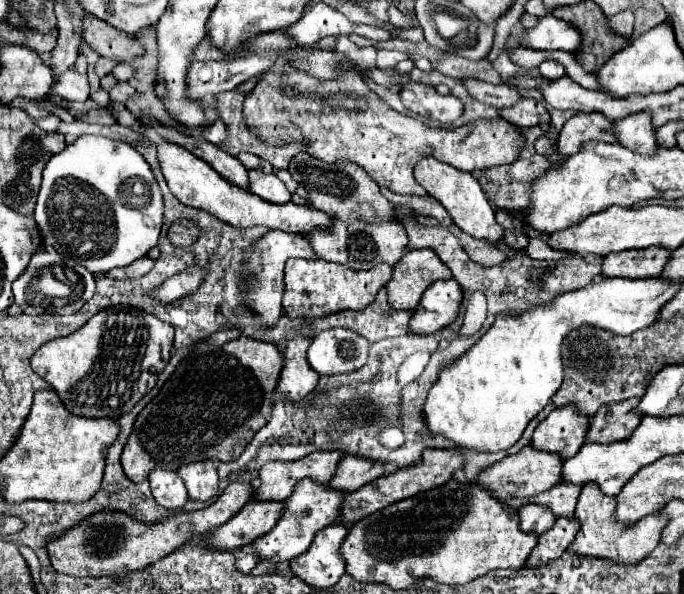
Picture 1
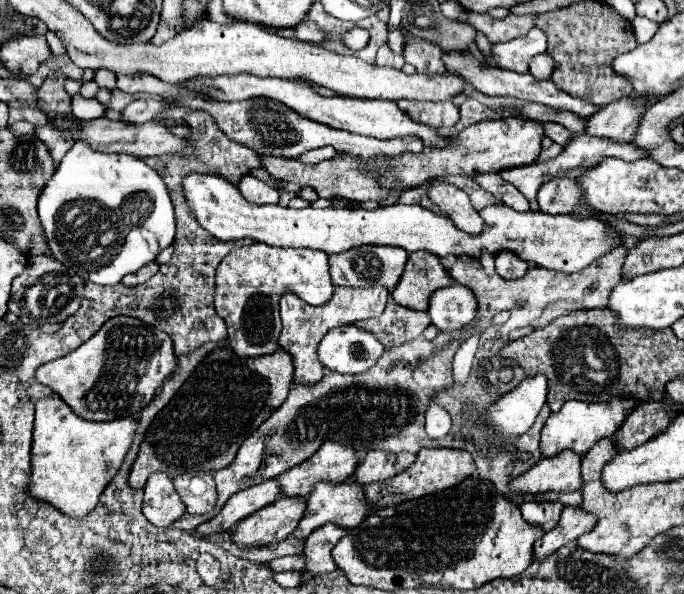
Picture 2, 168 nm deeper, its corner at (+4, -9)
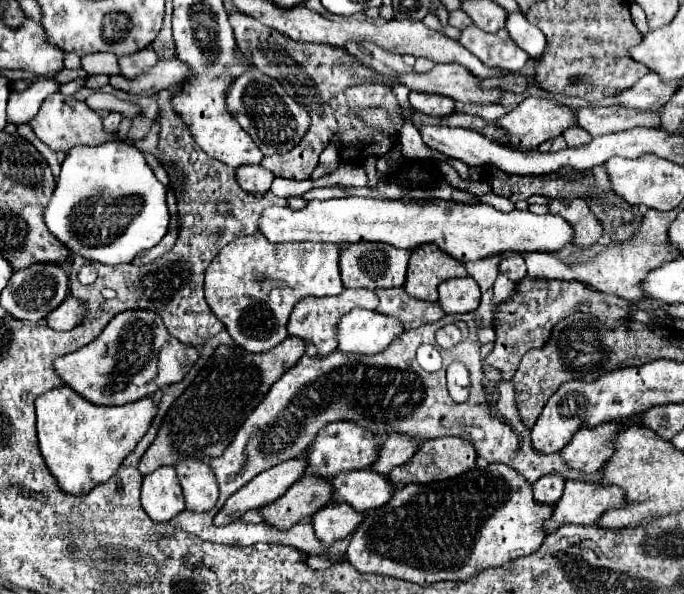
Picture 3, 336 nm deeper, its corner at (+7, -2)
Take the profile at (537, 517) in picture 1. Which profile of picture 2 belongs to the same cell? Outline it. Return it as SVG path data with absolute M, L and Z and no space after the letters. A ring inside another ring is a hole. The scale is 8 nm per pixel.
M525 502L521 504L523 518L529 524L543 526L547 532L557 526L561 510L563 510L561 502Z

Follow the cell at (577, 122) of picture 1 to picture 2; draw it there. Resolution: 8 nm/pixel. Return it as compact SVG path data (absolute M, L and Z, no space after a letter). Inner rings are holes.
M629 98L615 100L603 108L599 108L587 120L587 134L599 138L611 138L615 142L633 140L633 132L637 132L637 124L641 116L647 112L645 106L633 104Z

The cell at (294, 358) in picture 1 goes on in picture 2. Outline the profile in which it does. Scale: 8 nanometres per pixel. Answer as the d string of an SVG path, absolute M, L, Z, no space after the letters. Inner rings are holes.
M337 286L333 298L327 304L309 306L303 300L299 300L295 294L283 294L283 298L281 298L283 332L281 332L279 344L293 356L295 384L315 384L323 378L323 364L317 360L317 346L331 328L381 316L381 312L385 310L387 296L389 296L389 292L381 286L373 286L373 288L341 288L341 286Z

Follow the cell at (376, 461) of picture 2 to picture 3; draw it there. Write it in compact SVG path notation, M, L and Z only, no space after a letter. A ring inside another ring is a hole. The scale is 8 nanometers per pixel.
M398 433L390 435L386 439L386 443L380 447L378 459L370 465L372 471L380 473L380 475L388 475L394 467L404 465L416 451L418 443L410 437L398 437Z

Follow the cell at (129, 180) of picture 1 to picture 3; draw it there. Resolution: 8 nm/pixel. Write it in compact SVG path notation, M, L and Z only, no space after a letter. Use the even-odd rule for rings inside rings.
M106 141L94 147L76 145L62 163L56 189L44 209L44 221L48 231L68 247L70 255L82 255L86 261L102 265L132 263L138 253L158 245L168 231L170 215L166 205L166 187L156 179L154 171L134 145L122 141Z

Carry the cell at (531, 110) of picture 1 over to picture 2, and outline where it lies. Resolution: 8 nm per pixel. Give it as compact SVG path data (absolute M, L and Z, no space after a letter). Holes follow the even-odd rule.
M545 122L545 134L553 140L553 142L557 142L557 144L567 144L567 140L571 138L571 132L565 128L565 126L561 126L561 124L551 124L551 122Z

